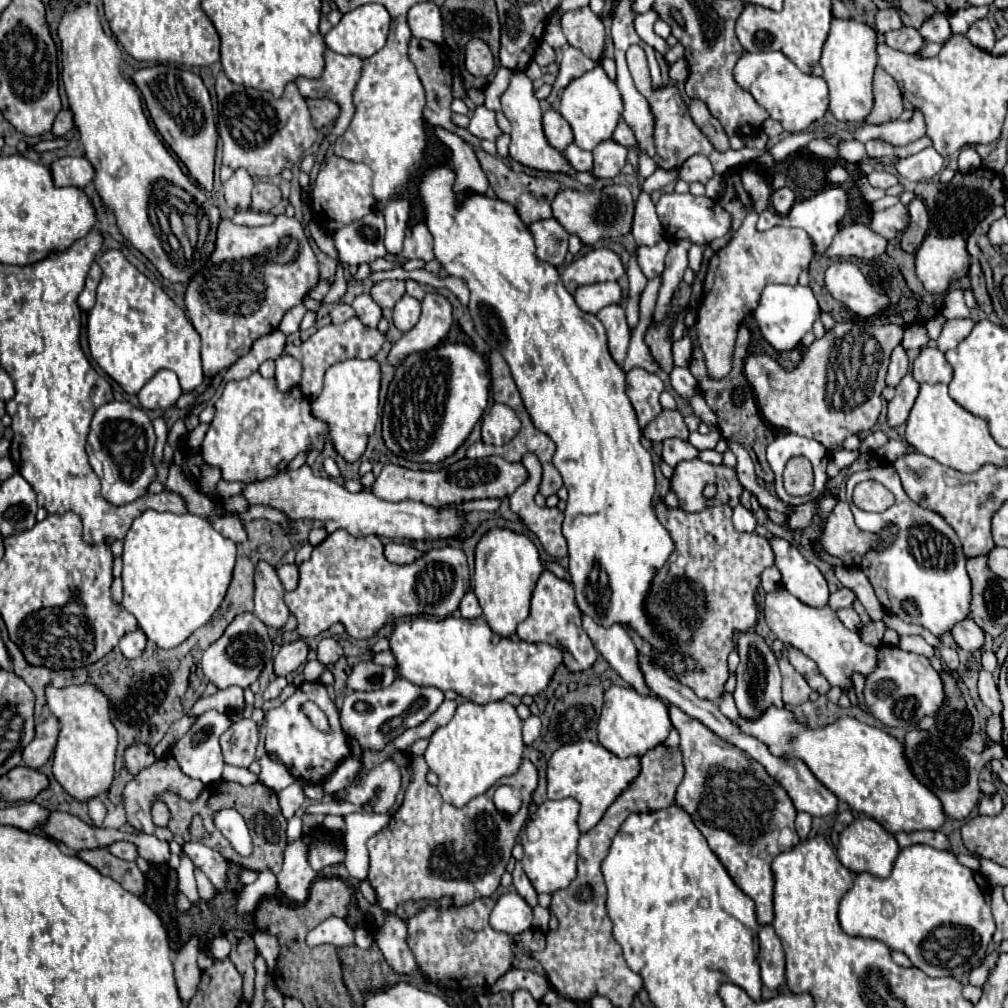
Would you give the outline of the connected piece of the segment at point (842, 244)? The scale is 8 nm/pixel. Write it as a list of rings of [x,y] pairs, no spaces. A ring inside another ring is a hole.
[[[846,225],[838,231],[832,245],[826,249],[828,257],[858,257],[858,259],[874,259],[882,255],[888,247],[884,237],[878,237],[868,225]]]

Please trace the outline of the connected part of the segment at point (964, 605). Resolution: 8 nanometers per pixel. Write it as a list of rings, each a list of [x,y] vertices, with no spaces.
[[[882,465],[882,467],[876,467],[876,469],[866,469],[862,473],[854,473],[850,479],[848,479],[848,489],[846,489],[846,497],[848,501],[852,501],[852,489],[860,483],[860,481],[878,481],[882,483],[886,489],[890,489],[896,497],[894,505],[890,509],[886,509],[884,513],[866,513],[866,511],[860,511],[856,505],[852,505],[852,513],[854,513],[854,519],[856,519],[856,525],[862,529],[862,531],[880,531],[886,523],[896,523],[900,527],[896,539],[894,539],[894,545],[890,549],[884,549],[884,551],[870,551],[864,555],[864,561],[862,561],[862,571],[864,575],[870,579],[876,595],[878,595],[878,601],[882,603],[882,607],[886,611],[892,611],[894,615],[898,615],[902,621],[906,623],[912,623],[912,625],[920,625],[928,631],[932,631],[936,637],[944,635],[944,633],[950,633],[950,629],[958,623],[958,621],[964,621],[968,615],[970,615],[970,601],[972,601],[972,581],[966,573],[966,555],[962,551],[962,545],[954,533],[954,529],[936,513],[928,511],[928,509],[922,509],[918,503],[910,501],[910,497],[906,495],[906,491],[902,489],[902,483],[900,483],[900,477],[898,473],[894,471],[892,465]]]

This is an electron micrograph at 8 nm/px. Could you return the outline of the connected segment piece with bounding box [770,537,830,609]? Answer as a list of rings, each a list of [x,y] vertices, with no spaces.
[[[774,537],[770,539],[770,545],[776,555],[776,567],[782,573],[782,585],[806,605],[818,609],[826,607],[830,591],[820,569],[806,561],[802,553],[786,539]]]

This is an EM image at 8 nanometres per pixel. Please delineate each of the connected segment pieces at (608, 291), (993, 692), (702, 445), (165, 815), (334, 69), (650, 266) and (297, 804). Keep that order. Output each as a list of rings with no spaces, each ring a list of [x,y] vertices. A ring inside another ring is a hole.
[[[606,281],[606,283],[596,283],[596,285],[584,285],[578,287],[574,293],[574,299],[578,307],[586,313],[598,313],[602,307],[620,303],[622,299],[622,287],[616,281]]]
[[[980,671],[980,679],[978,679],[978,693],[982,703],[994,713],[994,715],[1002,715],[1002,701],[998,697],[998,687],[992,679],[992,673],[988,671]]]
[[[712,429],[710,431],[710,435],[700,435],[698,431],[694,431],[694,433],[690,433],[690,443],[696,447],[696,449],[714,449],[716,447],[716,443],[720,441],[720,433],[718,433],[718,429]]]
[[[156,801],[152,807],[152,821],[156,827],[168,827],[170,823],[170,811],[164,801]]]
[[[326,49],[324,59],[326,59],[326,67],[324,67],[324,73],[322,73],[320,79],[296,79],[296,85],[298,85],[300,93],[302,93],[302,97],[306,97],[306,99],[310,99],[310,97],[312,97],[312,99],[328,97],[330,101],[334,101],[334,103],[340,105],[340,117],[338,117],[338,121],[336,121],[332,133],[326,137],[326,143],[322,145],[322,153],[324,153],[326,145],[334,143],[336,137],[346,131],[346,127],[348,127],[348,123],[350,123],[350,115],[354,113],[354,99],[352,99],[352,95],[354,95],[358,77],[362,75],[362,59],[356,57],[356,55],[340,55],[340,53],[332,51],[332,49]]]
[[[666,239],[658,241],[652,247],[640,247],[638,249],[638,265],[648,279],[654,279],[664,271],[666,253],[668,253],[668,241]]]
[[[292,783],[290,787],[286,787],[278,793],[278,799],[280,799],[280,807],[282,807],[284,817],[290,819],[302,807],[302,803],[306,801],[306,795],[298,783]]]

